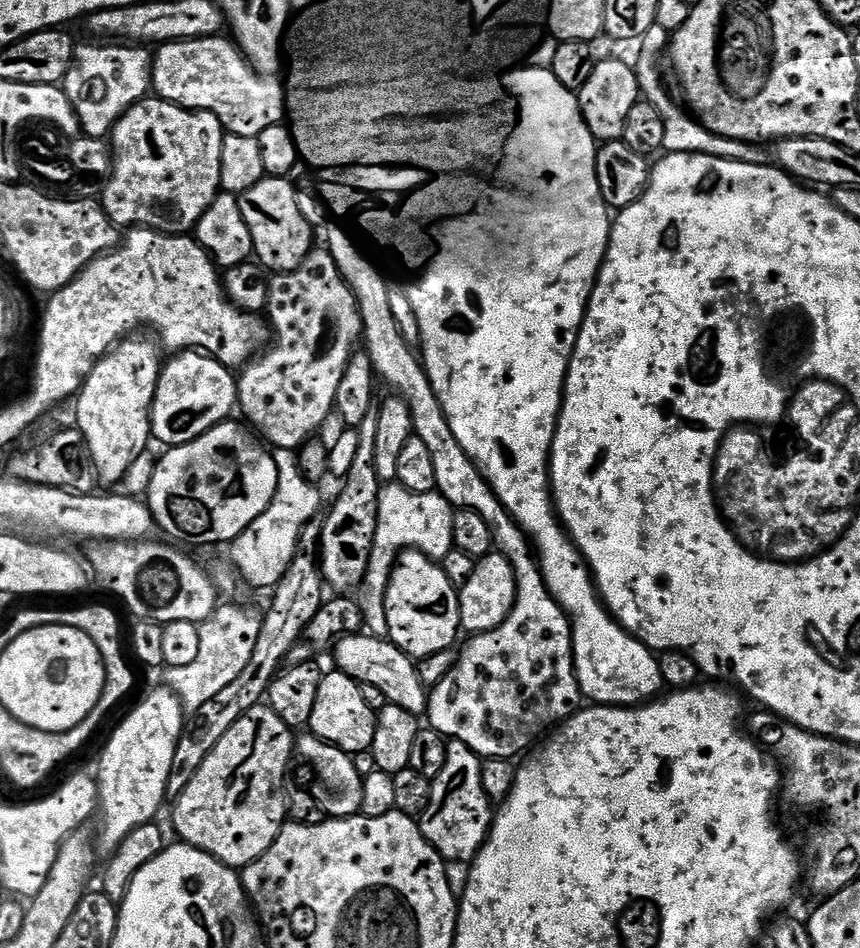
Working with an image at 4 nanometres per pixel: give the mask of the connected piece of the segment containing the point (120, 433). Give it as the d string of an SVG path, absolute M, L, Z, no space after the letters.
M125 338L107 352L94 366L74 400L74 424L86 438L92 466L101 485L119 485L130 466L138 462L143 452L149 451L148 442L153 439L152 400L162 369L161 349L155 339L136 339L140 338Z

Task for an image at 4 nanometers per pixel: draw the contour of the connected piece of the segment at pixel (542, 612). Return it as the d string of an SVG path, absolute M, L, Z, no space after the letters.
M327 183L318 188L318 195L324 202L327 215L331 217L326 224L326 229L328 228L326 247L337 270L340 271L341 278L360 307L360 317L364 323L362 340L365 345L368 343L366 355L370 358L375 375L379 379L381 376L396 391L393 393L406 402L412 415L412 431L419 440L426 442L430 458L434 461L436 491L445 496L453 509L476 511L485 519L492 531L495 551L508 558L516 575L516 601L506 622L502 622L502 626L489 632L478 632L467 637L468 645L461 650L456 665L437 682L436 689L431 689L426 720L432 730L440 732L448 740L457 740L470 746L470 750L474 750L481 758L516 758L519 752L527 753L541 737L551 733L581 707L582 693L576 677L576 662L572 657L572 622L560 603L550 594L528 535L520 529L514 517L492 493L487 478L478 470L478 466L466 454L466 450L458 446L458 438L454 438L454 430L450 430L450 422L434 394L421 357L408 345L406 338L402 338L394 322L394 314L390 310L389 281L384 281L379 266L372 261L372 252L368 249L369 241L360 225L346 215L349 211L348 203L344 201L342 194L338 194L335 183Z

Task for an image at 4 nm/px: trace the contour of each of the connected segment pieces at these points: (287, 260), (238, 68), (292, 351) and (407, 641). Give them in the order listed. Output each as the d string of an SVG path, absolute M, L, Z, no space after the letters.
M265 175L250 190L239 193L238 199L242 218L250 226L250 238L255 259L273 273L293 272L308 257L314 247L312 232L314 225L302 218L298 210L298 188L283 176Z
M203 36L200 39L167 41L153 55L152 82L155 95L188 111L210 112L218 118L229 135L257 138L272 125L281 125L287 115L287 93L283 81L276 76L255 72L240 49L227 37Z
M273 339L267 351L239 373L238 408L244 411L243 419L273 449L303 448L333 415L338 386L357 348L352 340Z
M401 552L396 558L396 565L388 575L388 586L384 589L384 620L388 623L387 639L397 644L401 650L413 658L436 656L444 652L456 640L460 626L460 597L457 585L440 569L441 565L421 552Z

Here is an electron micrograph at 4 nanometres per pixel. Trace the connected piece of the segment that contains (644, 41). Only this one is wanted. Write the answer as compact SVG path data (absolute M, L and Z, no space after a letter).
M656 23L651 26L650 30L640 39L640 52L638 60L634 62L636 76L639 78L641 95L645 101L650 102L659 110L660 116L664 122L664 140L663 149L669 153L688 153L698 152L705 153L707 156L726 157L729 160L746 162L748 165L766 165L775 167L777 165L777 154L773 147L758 143L741 140L728 140L724 137L715 136L704 126L689 116L689 113L681 108L670 98L666 92L660 72L658 70L658 60L670 42L670 34L658 26Z

